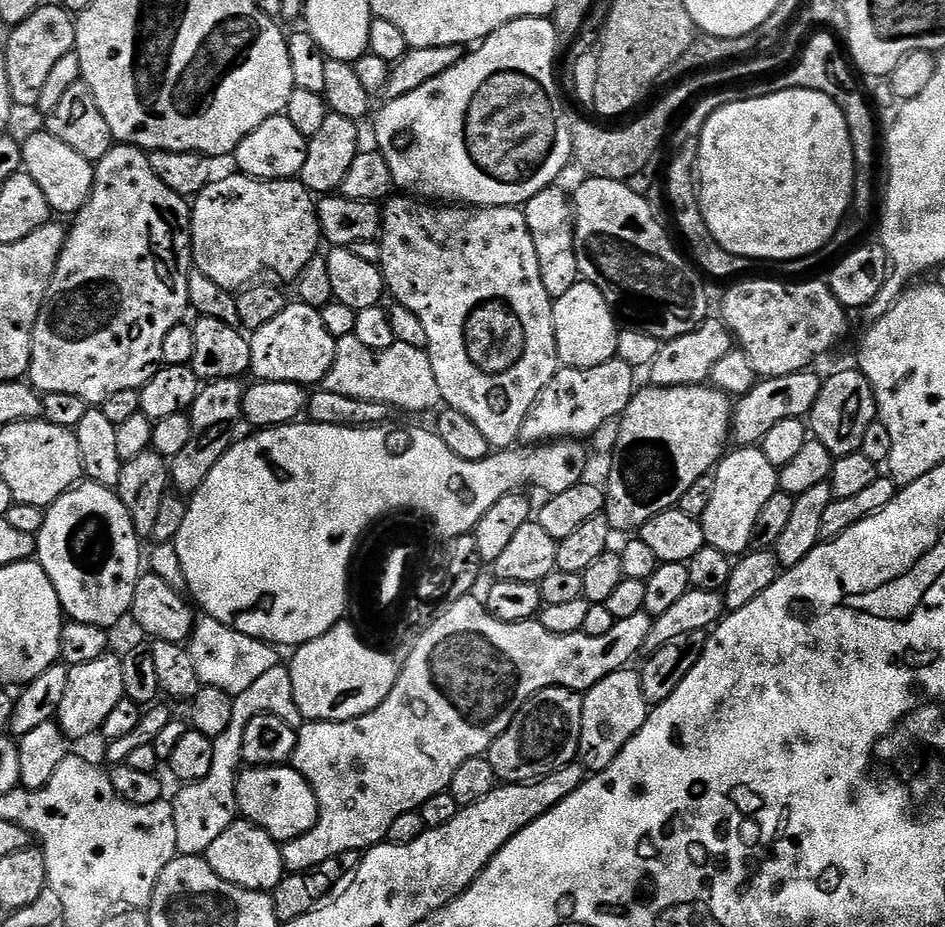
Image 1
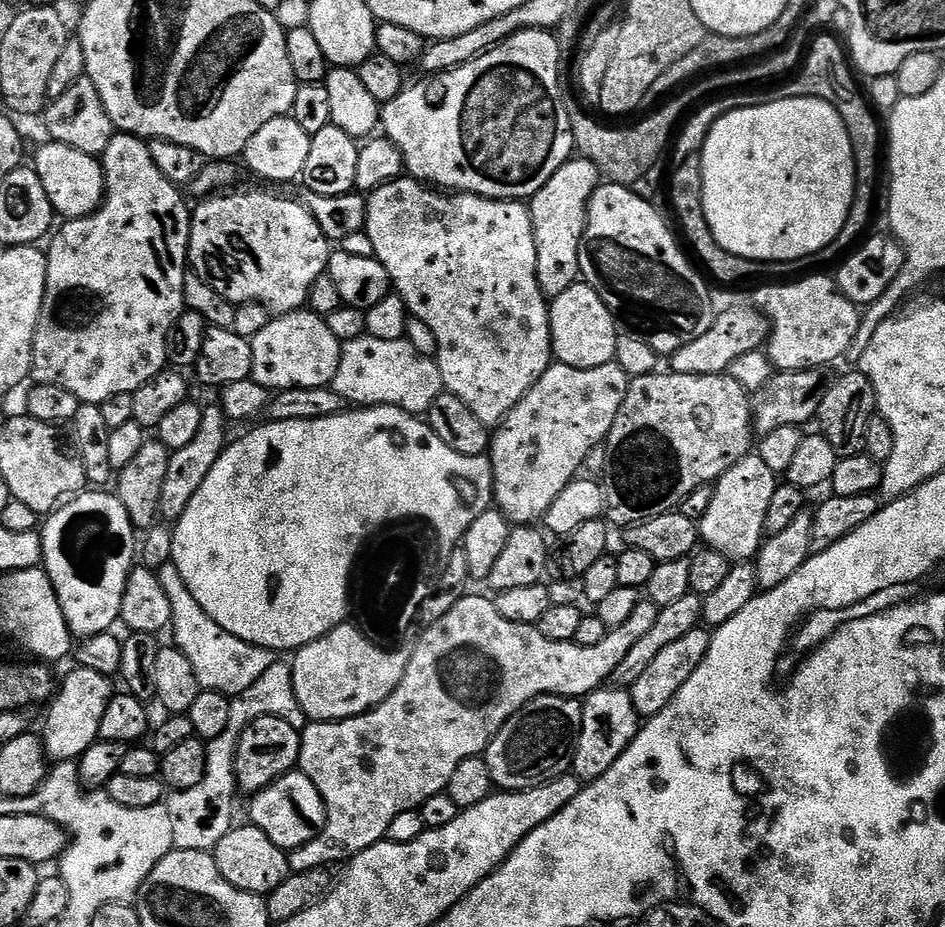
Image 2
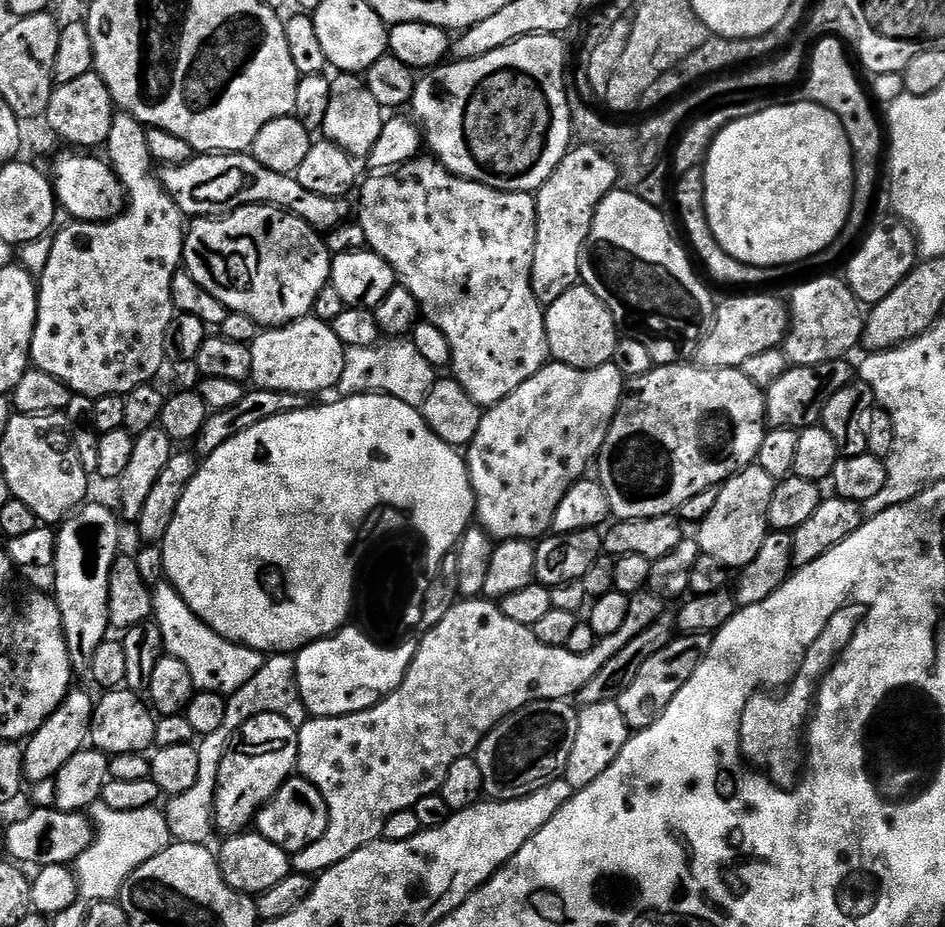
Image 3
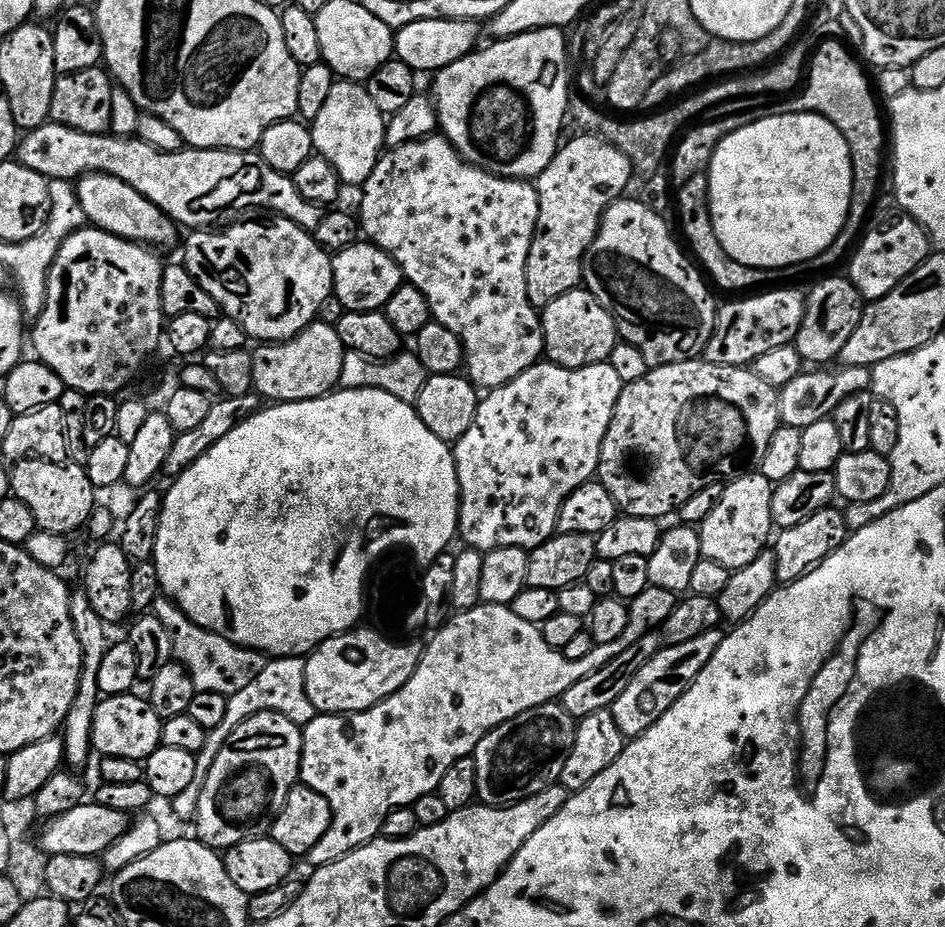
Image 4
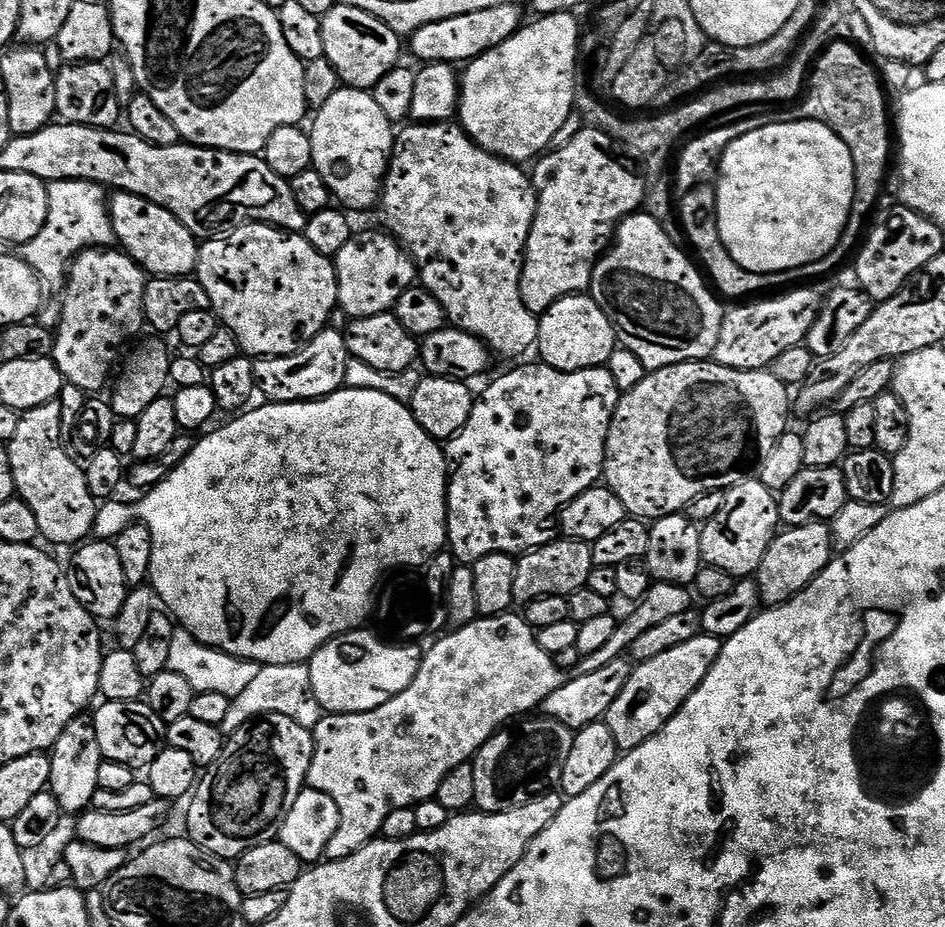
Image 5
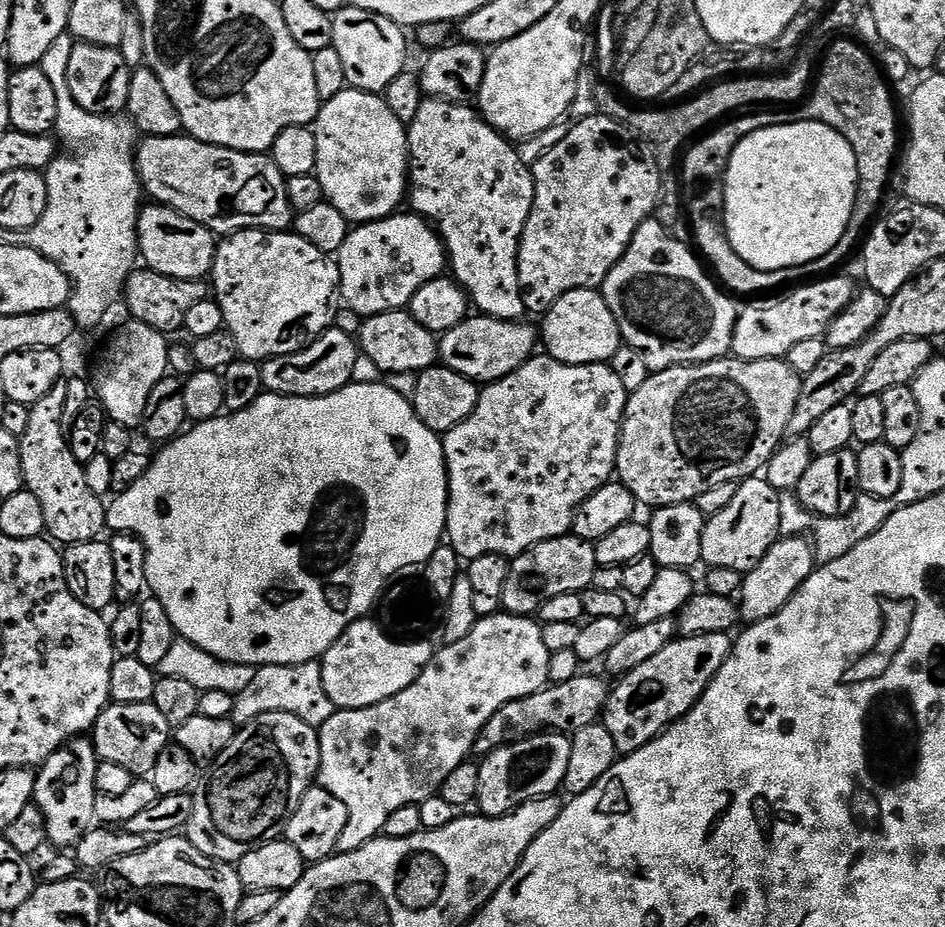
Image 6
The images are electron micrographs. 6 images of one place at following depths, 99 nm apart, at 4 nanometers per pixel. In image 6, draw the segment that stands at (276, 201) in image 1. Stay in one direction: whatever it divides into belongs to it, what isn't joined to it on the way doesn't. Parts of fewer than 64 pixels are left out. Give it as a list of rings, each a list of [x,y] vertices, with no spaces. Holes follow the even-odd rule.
[[[245,228],[242,232],[225,235],[217,243],[210,284],[214,289],[214,299],[222,306],[224,328],[234,334],[241,357],[263,362],[273,360],[275,356],[294,354],[333,327],[340,295],[340,268],[335,259],[310,246],[310,242],[296,235],[295,231],[270,232]]]

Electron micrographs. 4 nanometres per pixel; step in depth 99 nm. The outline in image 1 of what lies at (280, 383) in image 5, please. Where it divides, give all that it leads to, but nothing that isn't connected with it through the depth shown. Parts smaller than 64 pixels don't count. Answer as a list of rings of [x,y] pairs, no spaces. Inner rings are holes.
[[[299,302],[289,303],[278,318],[273,318],[271,322],[266,322],[266,326],[251,333],[248,342],[251,375],[254,374],[256,380],[319,385],[334,362],[336,342],[322,322],[320,309]]]

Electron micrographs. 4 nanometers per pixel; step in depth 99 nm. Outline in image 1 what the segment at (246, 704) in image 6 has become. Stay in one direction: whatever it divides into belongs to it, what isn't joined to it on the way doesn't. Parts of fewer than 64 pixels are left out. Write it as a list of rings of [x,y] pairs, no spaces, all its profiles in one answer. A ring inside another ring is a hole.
[[[278,666],[274,670],[266,670],[262,678],[254,681],[254,686],[249,686],[242,690],[232,701],[234,715],[230,717],[230,726],[226,726],[226,731],[218,734],[218,738],[212,741],[214,746],[214,758],[210,765],[210,774],[202,778],[197,784],[185,784],[179,790],[176,797],[171,797],[170,803],[174,810],[174,834],[178,838],[176,843],[177,853],[181,856],[204,856],[214,841],[222,835],[222,830],[226,830],[235,824],[238,819],[238,809],[236,807],[236,777],[242,768],[240,758],[240,747],[242,746],[242,734],[246,734],[246,726],[255,716],[277,716],[286,722],[286,726],[297,730],[304,727],[306,721],[304,715],[298,710],[298,702],[294,702],[294,686],[290,682],[290,674],[287,667]]]

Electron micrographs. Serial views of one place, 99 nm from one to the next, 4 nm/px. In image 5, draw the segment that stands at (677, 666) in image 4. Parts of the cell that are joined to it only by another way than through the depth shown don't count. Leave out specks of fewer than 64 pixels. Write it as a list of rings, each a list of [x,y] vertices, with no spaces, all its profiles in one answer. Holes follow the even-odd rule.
[[[701,634],[690,638],[690,642],[682,642],[682,646],[674,646],[666,650],[666,654],[658,654],[658,658],[650,658],[637,663],[632,670],[632,677],[626,682],[622,694],[614,698],[614,706],[610,706],[606,723],[610,726],[610,734],[614,734],[614,742],[621,753],[633,752],[642,742],[657,736],[668,720],[682,705],[702,686],[706,674],[720,657],[722,640],[718,636]]]

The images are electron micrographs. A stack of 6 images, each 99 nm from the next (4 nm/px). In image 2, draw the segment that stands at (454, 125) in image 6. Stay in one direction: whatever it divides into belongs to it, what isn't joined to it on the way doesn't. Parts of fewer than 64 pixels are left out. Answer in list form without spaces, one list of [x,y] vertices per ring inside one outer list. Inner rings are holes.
[[[401,178],[386,182],[375,188],[373,192],[367,193],[364,231],[367,232],[371,244],[374,245],[376,261],[386,270],[389,285],[394,289],[395,295],[402,298],[402,302],[415,319],[426,322],[426,326],[430,326],[430,334],[434,334],[436,343],[434,359],[442,374],[442,382],[447,392],[452,396],[462,398],[462,402],[466,402],[466,406],[470,406],[470,410],[474,410],[474,414],[478,414],[478,418],[486,426],[499,425],[516,403],[534,387],[538,378],[542,378],[542,374],[554,360],[552,331],[548,321],[550,304],[542,294],[536,277],[536,243],[534,242],[531,207],[519,200],[492,200],[488,196],[476,196],[472,192],[449,194],[447,191],[437,190],[419,180]]]

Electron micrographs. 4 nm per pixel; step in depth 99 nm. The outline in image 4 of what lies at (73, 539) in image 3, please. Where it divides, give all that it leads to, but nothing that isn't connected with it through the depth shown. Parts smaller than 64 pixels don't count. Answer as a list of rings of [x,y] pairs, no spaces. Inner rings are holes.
[[[76,594],[72,597],[72,621],[74,622],[74,634],[78,634],[78,646],[82,646],[82,658],[84,659],[84,672],[78,682],[78,694],[74,698],[74,706],[70,706],[70,714],[66,714],[62,729],[64,742],[64,759],[73,769],[80,768],[88,760],[88,755],[93,755],[92,727],[94,726],[94,714],[100,705],[102,693],[98,686],[98,669],[102,666],[102,658],[106,658],[106,650],[110,643],[109,629],[102,618],[94,614],[87,596]]]

